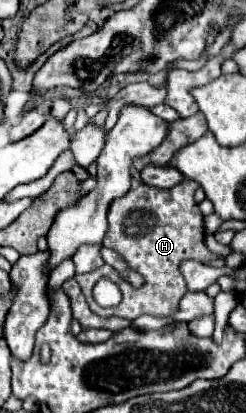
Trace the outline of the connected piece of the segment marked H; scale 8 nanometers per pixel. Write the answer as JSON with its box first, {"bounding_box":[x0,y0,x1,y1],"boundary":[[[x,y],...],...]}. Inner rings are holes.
{"bounding_box":[76,180,218,320],"boundary":[[[184,180],[170,190],[154,190],[154,186],[136,186],[128,190],[122,198],[116,198],[108,208],[108,232],[104,236],[104,246],[118,252],[130,270],[138,272],[144,278],[140,288],[134,288],[128,280],[124,280],[116,268],[102,266],[94,272],[76,274],[76,282],[80,284],[86,302],[92,312],[98,316],[120,316],[128,320],[136,320],[142,314],[150,314],[156,318],[168,318],[176,314],[182,296],[186,294],[186,282],[178,270],[182,260],[200,260],[208,262],[218,258],[204,244],[204,222],[194,200],[194,190],[198,182]],[[100,278],[110,278],[122,290],[122,302],[116,308],[100,308],[92,298],[92,288]]]}

